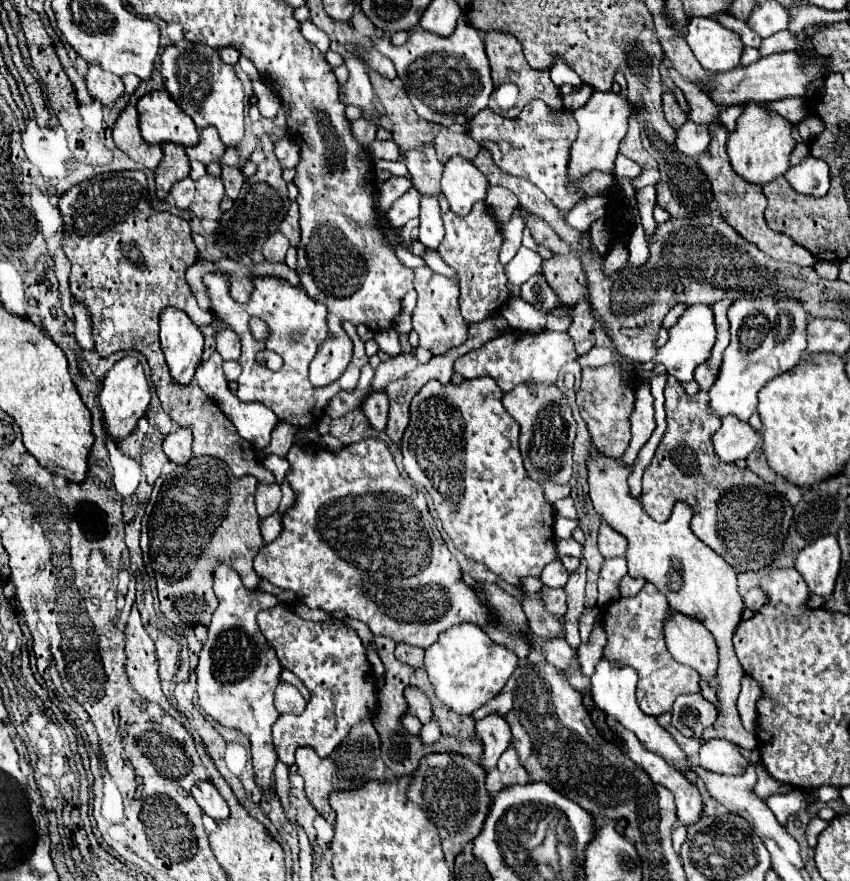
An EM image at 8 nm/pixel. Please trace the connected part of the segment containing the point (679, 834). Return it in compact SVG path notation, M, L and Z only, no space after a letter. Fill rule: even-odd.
M680 825L676 829L674 829L672 833L672 845L677 854L679 854L682 844L687 839L687 830L687 826Z

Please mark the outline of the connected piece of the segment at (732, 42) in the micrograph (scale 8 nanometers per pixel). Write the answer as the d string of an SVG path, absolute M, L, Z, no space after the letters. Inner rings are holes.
M693 17L687 23L687 43L709 73L729 71L739 65L743 43L739 35L721 27L709 17Z

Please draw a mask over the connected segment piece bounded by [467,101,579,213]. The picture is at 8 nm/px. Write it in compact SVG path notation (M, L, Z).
M533 101L523 109L519 119L505 119L499 113L491 113L491 109L487 107L467 121L467 135L491 153L493 161L497 163L497 167L501 167L503 173L531 181L563 213L575 207L579 197L571 195L565 189L565 179L569 147L577 137L577 123L569 117L567 111L555 113L551 107L545 107L543 101Z

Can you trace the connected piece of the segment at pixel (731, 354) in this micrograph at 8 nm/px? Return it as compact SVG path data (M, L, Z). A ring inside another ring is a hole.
M743 297L729 307L727 317L731 323L731 343L723 353L717 381L709 389L709 409L717 417L735 415L741 421L749 421L757 409L757 393L761 387L775 375L791 371L799 363L807 347L807 313L795 301L775 297Z

